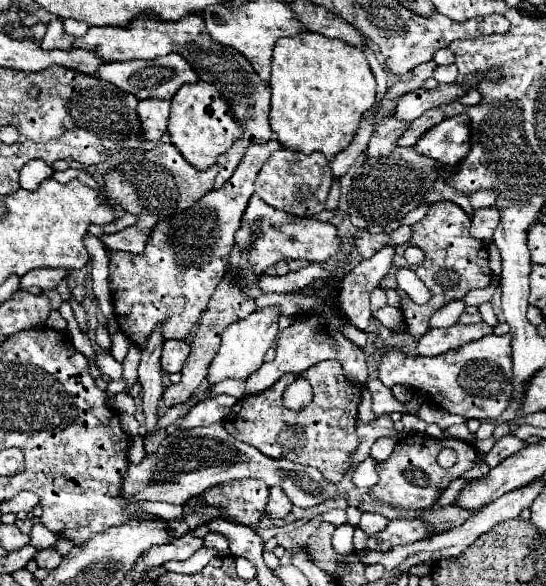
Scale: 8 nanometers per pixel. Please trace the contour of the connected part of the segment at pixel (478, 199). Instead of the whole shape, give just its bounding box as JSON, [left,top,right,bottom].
[469,190,497,210]

